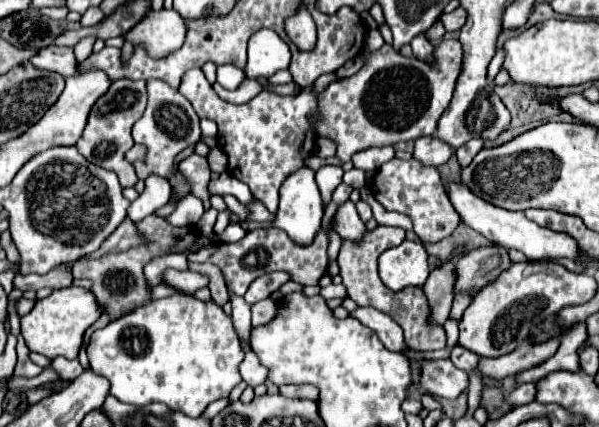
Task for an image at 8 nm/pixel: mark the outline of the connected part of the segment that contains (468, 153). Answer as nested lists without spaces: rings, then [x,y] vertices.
[[[471,139],[465,145],[461,145],[459,149],[455,149],[455,155],[459,159],[459,165],[461,167],[467,167],[481,149],[483,149],[483,141],[481,139]]]

